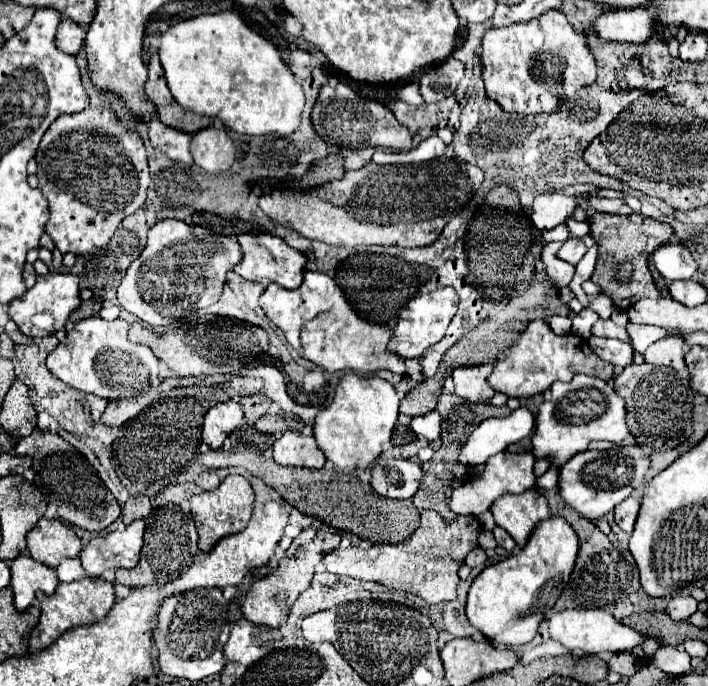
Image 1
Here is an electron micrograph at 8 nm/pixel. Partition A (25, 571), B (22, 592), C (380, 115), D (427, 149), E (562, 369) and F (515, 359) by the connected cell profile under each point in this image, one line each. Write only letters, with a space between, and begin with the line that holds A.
A B
C
D
E F

